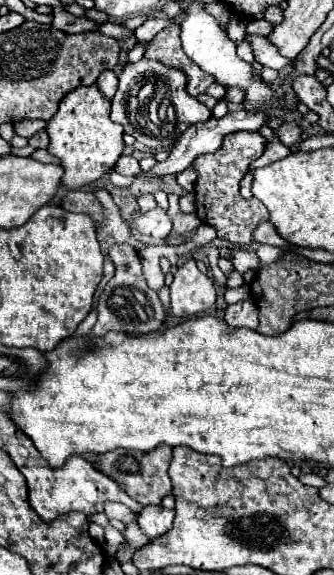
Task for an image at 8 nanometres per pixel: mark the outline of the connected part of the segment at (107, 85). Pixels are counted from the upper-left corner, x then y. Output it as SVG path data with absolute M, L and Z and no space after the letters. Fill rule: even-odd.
M104 71L104 73L98 77L96 85L98 85L98 89L102 91L102 95L104 95L108 101L112 101L112 97L114 97L114 93L116 93L116 87L118 87L118 77L116 77L112 71Z

